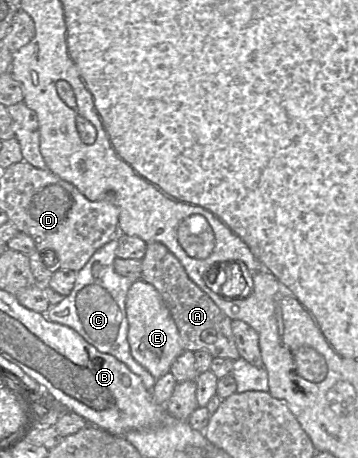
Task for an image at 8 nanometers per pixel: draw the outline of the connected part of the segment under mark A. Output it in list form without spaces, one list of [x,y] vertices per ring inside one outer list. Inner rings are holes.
[[[159,242],[147,243],[141,263],[141,279],[152,284],[160,293],[176,323],[184,351],[206,350],[213,357],[230,358],[232,360],[240,358],[231,328],[232,320],[189,278],[180,261],[165,245]]]

